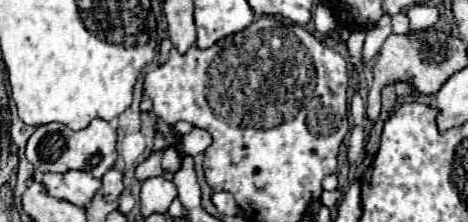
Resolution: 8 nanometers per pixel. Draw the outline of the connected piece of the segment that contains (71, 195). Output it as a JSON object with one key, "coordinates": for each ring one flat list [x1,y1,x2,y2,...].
{"coordinates":[[69,170,65,174,43,174,41,184,45,192,57,200,71,202,75,206,87,206,93,194,101,188,101,180,83,170]]}

